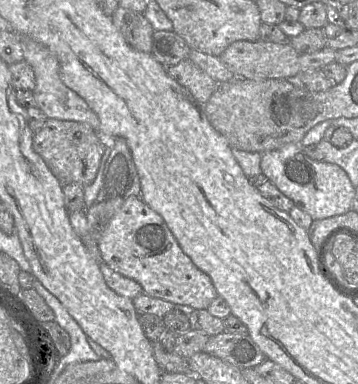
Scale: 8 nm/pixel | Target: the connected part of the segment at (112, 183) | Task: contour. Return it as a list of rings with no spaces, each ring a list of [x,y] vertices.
[[[122,137],[112,139],[112,150],[103,173],[103,182],[97,198],[86,208],[87,233],[83,238],[86,244],[98,244],[111,218],[118,212],[130,196],[140,196],[140,179],[134,164],[131,151]]]

